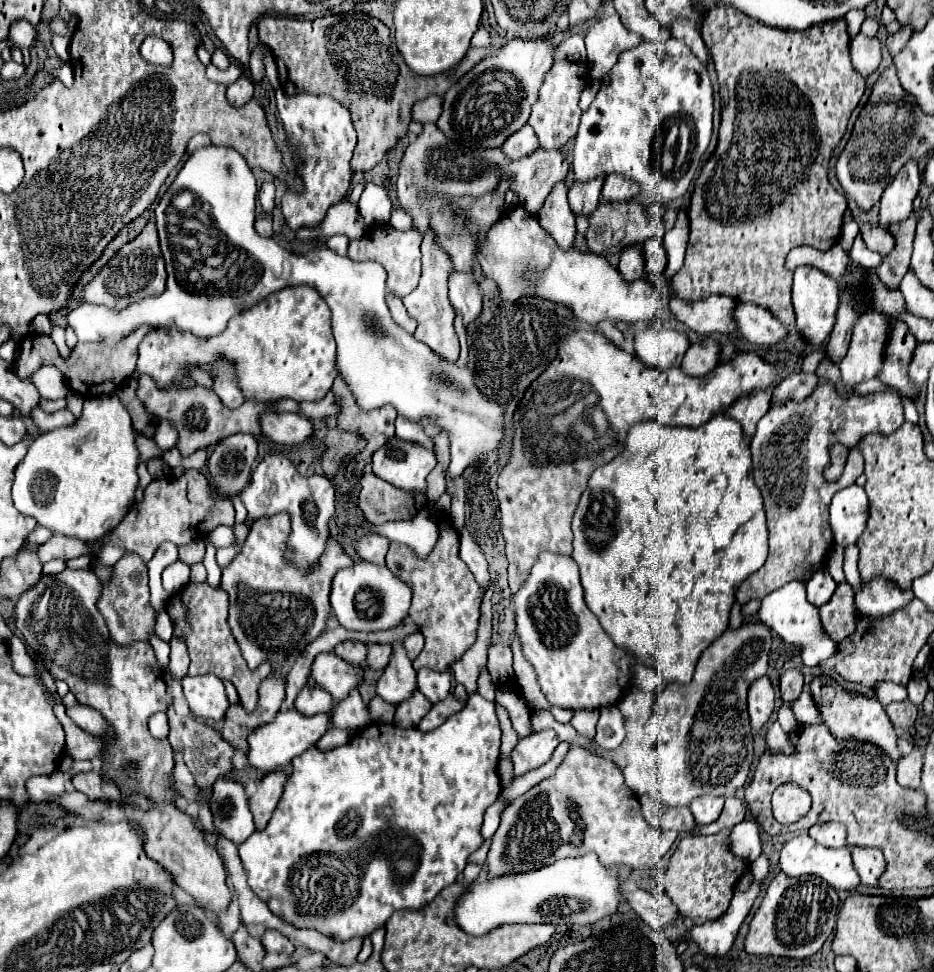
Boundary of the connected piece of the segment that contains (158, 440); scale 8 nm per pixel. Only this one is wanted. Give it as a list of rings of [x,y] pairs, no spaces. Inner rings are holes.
[[[160,421],[156,427],[156,435],[152,437],[152,441],[160,447],[160,451],[172,449],[176,445],[176,439],[178,439],[176,429],[168,421]]]

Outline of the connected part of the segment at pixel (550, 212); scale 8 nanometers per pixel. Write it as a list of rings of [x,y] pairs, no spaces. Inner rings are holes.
[[[562,181],[556,183],[556,187],[552,187],[546,203],[538,211],[540,225],[552,235],[552,239],[562,249],[570,249],[572,247],[574,233],[576,233],[574,213],[572,213],[570,205],[568,205],[566,191],[568,191],[568,187]]]

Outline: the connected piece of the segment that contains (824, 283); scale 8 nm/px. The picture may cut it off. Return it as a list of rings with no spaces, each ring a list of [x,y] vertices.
[[[802,265],[796,267],[794,273],[794,289],[792,289],[792,303],[794,303],[794,311],[796,311],[796,329],[798,333],[812,345],[824,345],[828,335],[834,329],[836,323],[836,311],[840,305],[840,291],[838,291],[838,281],[828,277],[826,273],[822,273],[816,267],[810,265]]]

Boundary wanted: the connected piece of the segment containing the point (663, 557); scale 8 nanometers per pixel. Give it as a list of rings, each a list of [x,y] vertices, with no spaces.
[[[714,415],[708,423],[700,427],[662,427],[656,421],[642,421],[636,423],[624,441],[624,451],[616,455],[610,463],[600,465],[588,481],[584,489],[578,509],[572,517],[572,531],[574,531],[574,553],[572,559],[580,567],[582,587],[586,595],[586,605],[598,617],[604,633],[620,647],[626,647],[632,655],[636,655],[644,665],[654,667],[668,683],[688,683],[692,679],[692,671],[696,667],[698,657],[702,651],[712,645],[722,631],[728,629],[728,615],[734,605],[734,593],[738,585],[748,579],[748,575],[756,573],[766,561],[768,555],[768,531],[766,531],[766,513],[762,505],[760,489],[752,477],[752,459],[748,439],[744,439],[740,423],[726,415]]]

